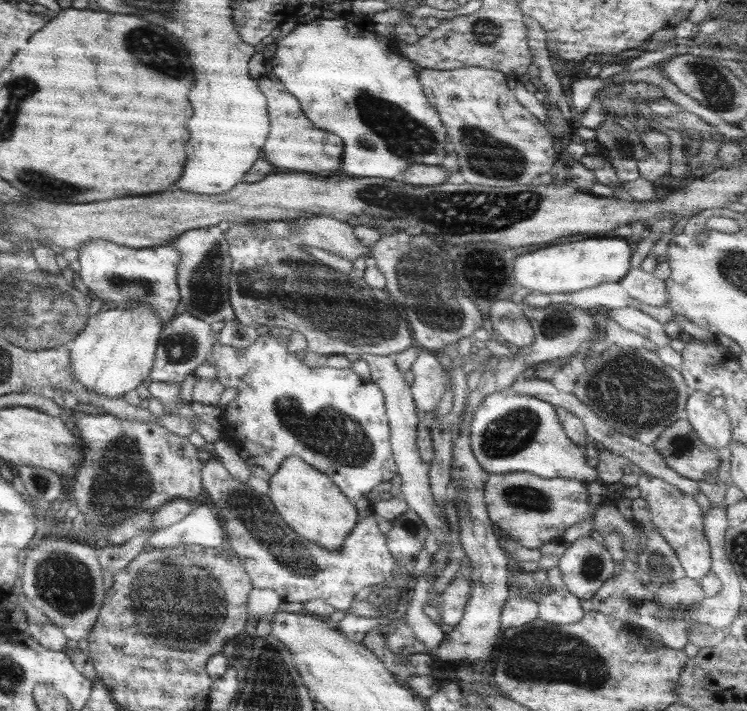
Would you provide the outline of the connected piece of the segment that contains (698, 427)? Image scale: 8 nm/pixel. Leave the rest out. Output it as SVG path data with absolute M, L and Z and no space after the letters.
M689 392L684 406L684 419L706 448L718 451L730 442L729 418L722 409L711 405L711 396L707 392Z

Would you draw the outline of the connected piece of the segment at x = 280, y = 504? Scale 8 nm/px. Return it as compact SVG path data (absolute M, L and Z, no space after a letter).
M287 456L269 477L269 498L274 512L299 537L327 549L338 552L344 544L347 533L355 526L359 517L355 506L333 484L328 476L314 470L311 465L295 456Z

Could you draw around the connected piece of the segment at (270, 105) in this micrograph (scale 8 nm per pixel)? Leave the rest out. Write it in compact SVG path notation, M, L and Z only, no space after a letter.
M268 70L259 77L259 92L267 100L267 116L269 116L269 136L265 138L265 144L261 148L263 158L267 160L255 160L253 166L241 178L240 182L253 183L267 176L273 166L275 168L285 168L285 170L295 170L295 172L333 172L339 164L339 154L341 154L341 140L335 136L321 132L315 128L299 110L297 100L283 90L279 80L275 80Z

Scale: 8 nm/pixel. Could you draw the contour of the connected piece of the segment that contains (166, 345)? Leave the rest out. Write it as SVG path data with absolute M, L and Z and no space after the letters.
M189 312L177 314L162 325L155 348L153 364L146 381L180 384L186 374L192 374L199 364L209 360L211 346L216 342L216 335L206 322L191 316Z

